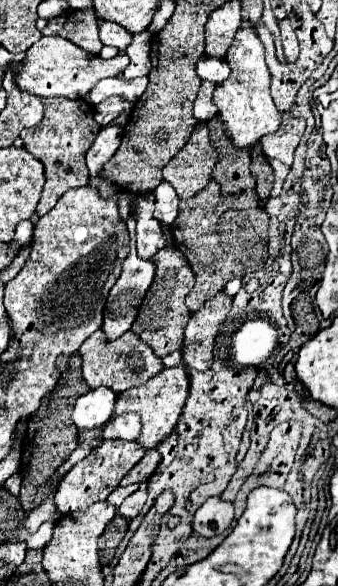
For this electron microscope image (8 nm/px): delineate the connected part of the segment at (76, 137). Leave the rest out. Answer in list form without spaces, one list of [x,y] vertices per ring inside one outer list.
[[[49,97],[43,99],[43,121],[31,129],[21,131],[21,139],[25,149],[45,165],[45,187],[37,205],[37,215],[45,215],[55,207],[59,197],[69,191],[89,183],[89,171],[85,167],[85,153],[95,141],[95,135],[101,131],[101,125],[95,123],[95,109],[85,99],[65,99],[65,97]]]

